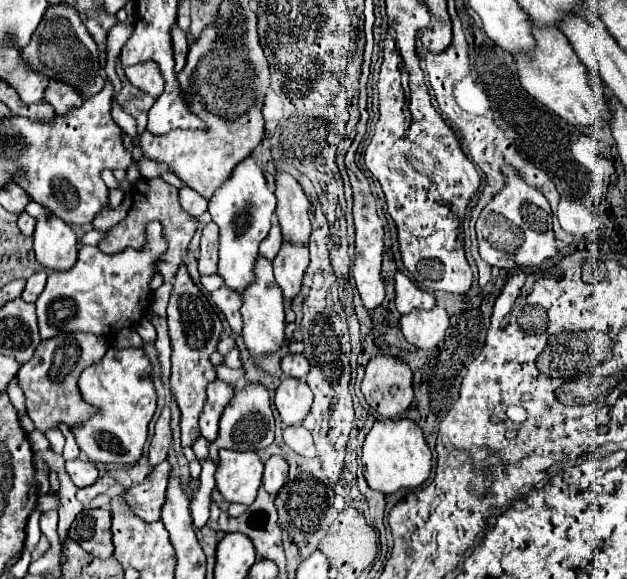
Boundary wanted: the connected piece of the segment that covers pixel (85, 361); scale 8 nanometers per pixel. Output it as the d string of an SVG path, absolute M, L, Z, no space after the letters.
M75 332L55 336L53 340L43 340L37 346L33 358L25 362L17 372L17 378L25 394L27 414L35 422L35 428L39 432L47 432L49 428L55 428L59 422L65 422L67 426L79 424L95 412L89 404L81 400L81 394L77 390L77 378L87 366L99 362L109 346L109 340L97 340L97 336Z

